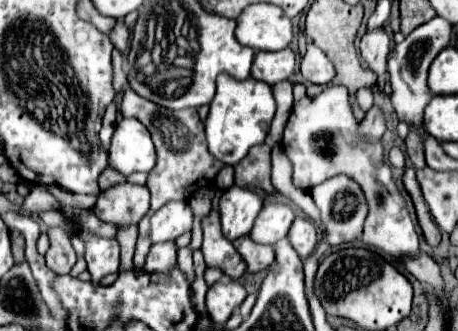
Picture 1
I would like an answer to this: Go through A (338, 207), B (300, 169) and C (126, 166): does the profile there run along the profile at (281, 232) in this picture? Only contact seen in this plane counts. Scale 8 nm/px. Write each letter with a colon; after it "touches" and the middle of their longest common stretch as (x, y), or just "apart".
A: apart
B: apart
C: apart

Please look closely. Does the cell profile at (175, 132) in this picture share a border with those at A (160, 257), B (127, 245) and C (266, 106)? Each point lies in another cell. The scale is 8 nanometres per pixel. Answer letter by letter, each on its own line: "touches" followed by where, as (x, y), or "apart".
A: touches (146, 257)
B: touches (135, 247)
C: touches (207, 146)

